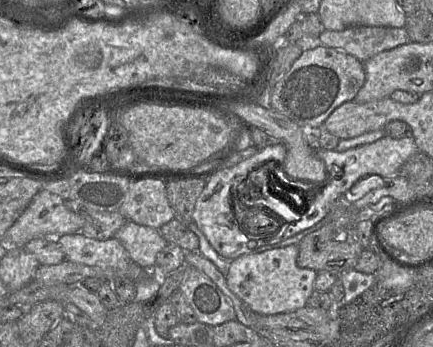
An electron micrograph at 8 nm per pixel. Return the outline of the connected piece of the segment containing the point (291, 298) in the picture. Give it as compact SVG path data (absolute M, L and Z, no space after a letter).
M292 244L232 260L225 276L229 289L259 315L288 313L307 306L317 272L297 266L298 250L298 244Z

